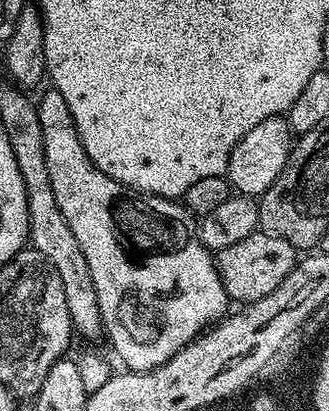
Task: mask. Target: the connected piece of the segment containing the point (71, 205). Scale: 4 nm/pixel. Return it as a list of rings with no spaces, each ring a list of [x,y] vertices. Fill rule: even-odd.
[[[47,90],[43,94],[42,100],[37,101],[38,117],[40,118],[40,131],[44,133],[44,159],[48,162],[48,175],[52,181],[52,190],[56,193],[56,206],[60,206],[60,214],[68,221],[68,226],[72,229],[72,234],[76,234],[76,242],[80,242],[80,251],[84,253],[84,258],[88,261],[88,270],[92,270],[92,283],[96,285],[96,302],[100,302],[100,314],[102,315],[102,327],[105,339],[110,339],[110,344],[114,347],[114,352],[123,360],[125,367],[132,372],[147,372],[164,362],[168,362],[174,355],[185,346],[190,344],[196,337],[202,335],[215,322],[223,319],[227,315],[228,297],[222,279],[218,273],[218,266],[215,257],[203,246],[198,239],[195,228],[196,220],[185,203],[178,200],[169,200],[163,196],[153,196],[147,192],[139,192],[136,188],[129,188],[116,178],[108,178],[104,170],[100,170],[88,158],[88,150],[80,142],[80,134],[72,122],[72,114],[68,110],[68,102],[64,102],[64,94],[53,90]]]

